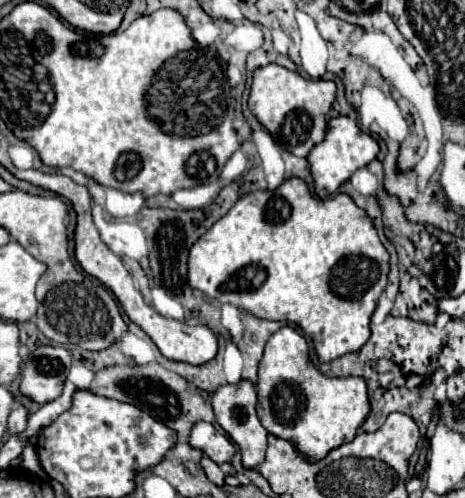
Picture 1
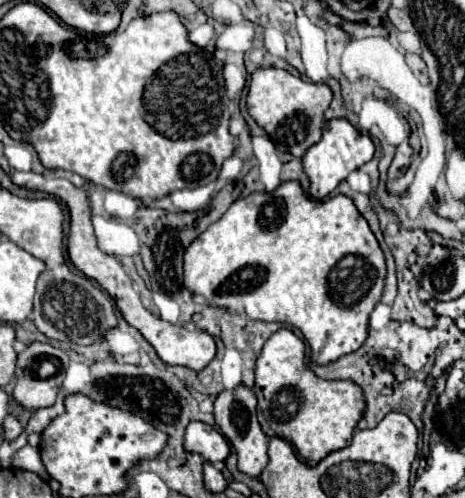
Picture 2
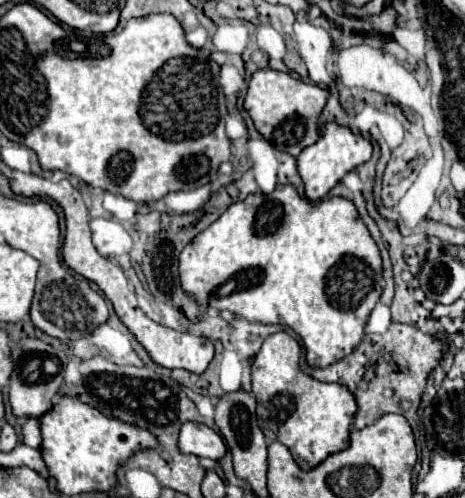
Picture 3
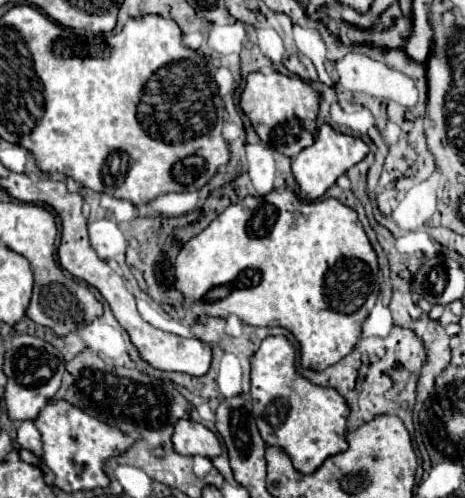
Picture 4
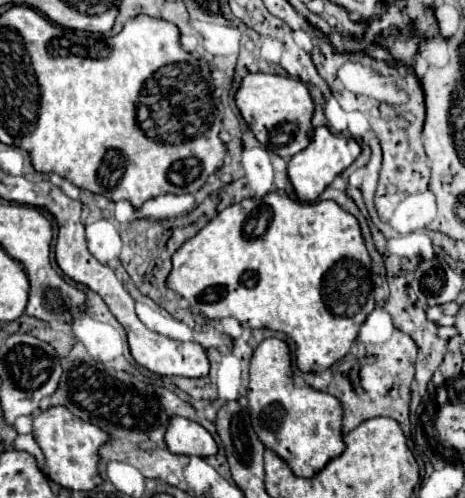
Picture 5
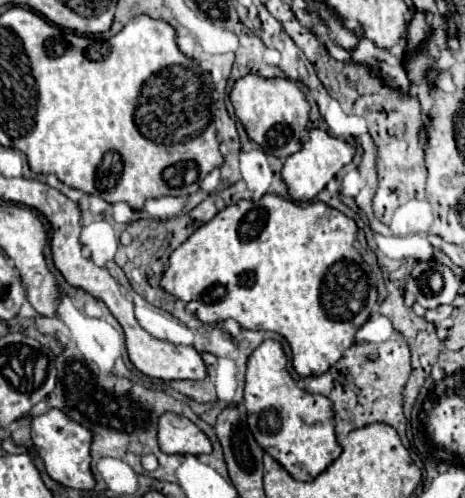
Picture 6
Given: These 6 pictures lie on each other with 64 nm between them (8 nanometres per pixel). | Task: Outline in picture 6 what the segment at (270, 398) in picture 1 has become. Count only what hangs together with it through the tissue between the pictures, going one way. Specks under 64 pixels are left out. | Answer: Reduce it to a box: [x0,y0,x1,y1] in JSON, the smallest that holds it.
[244,340,342,482]

